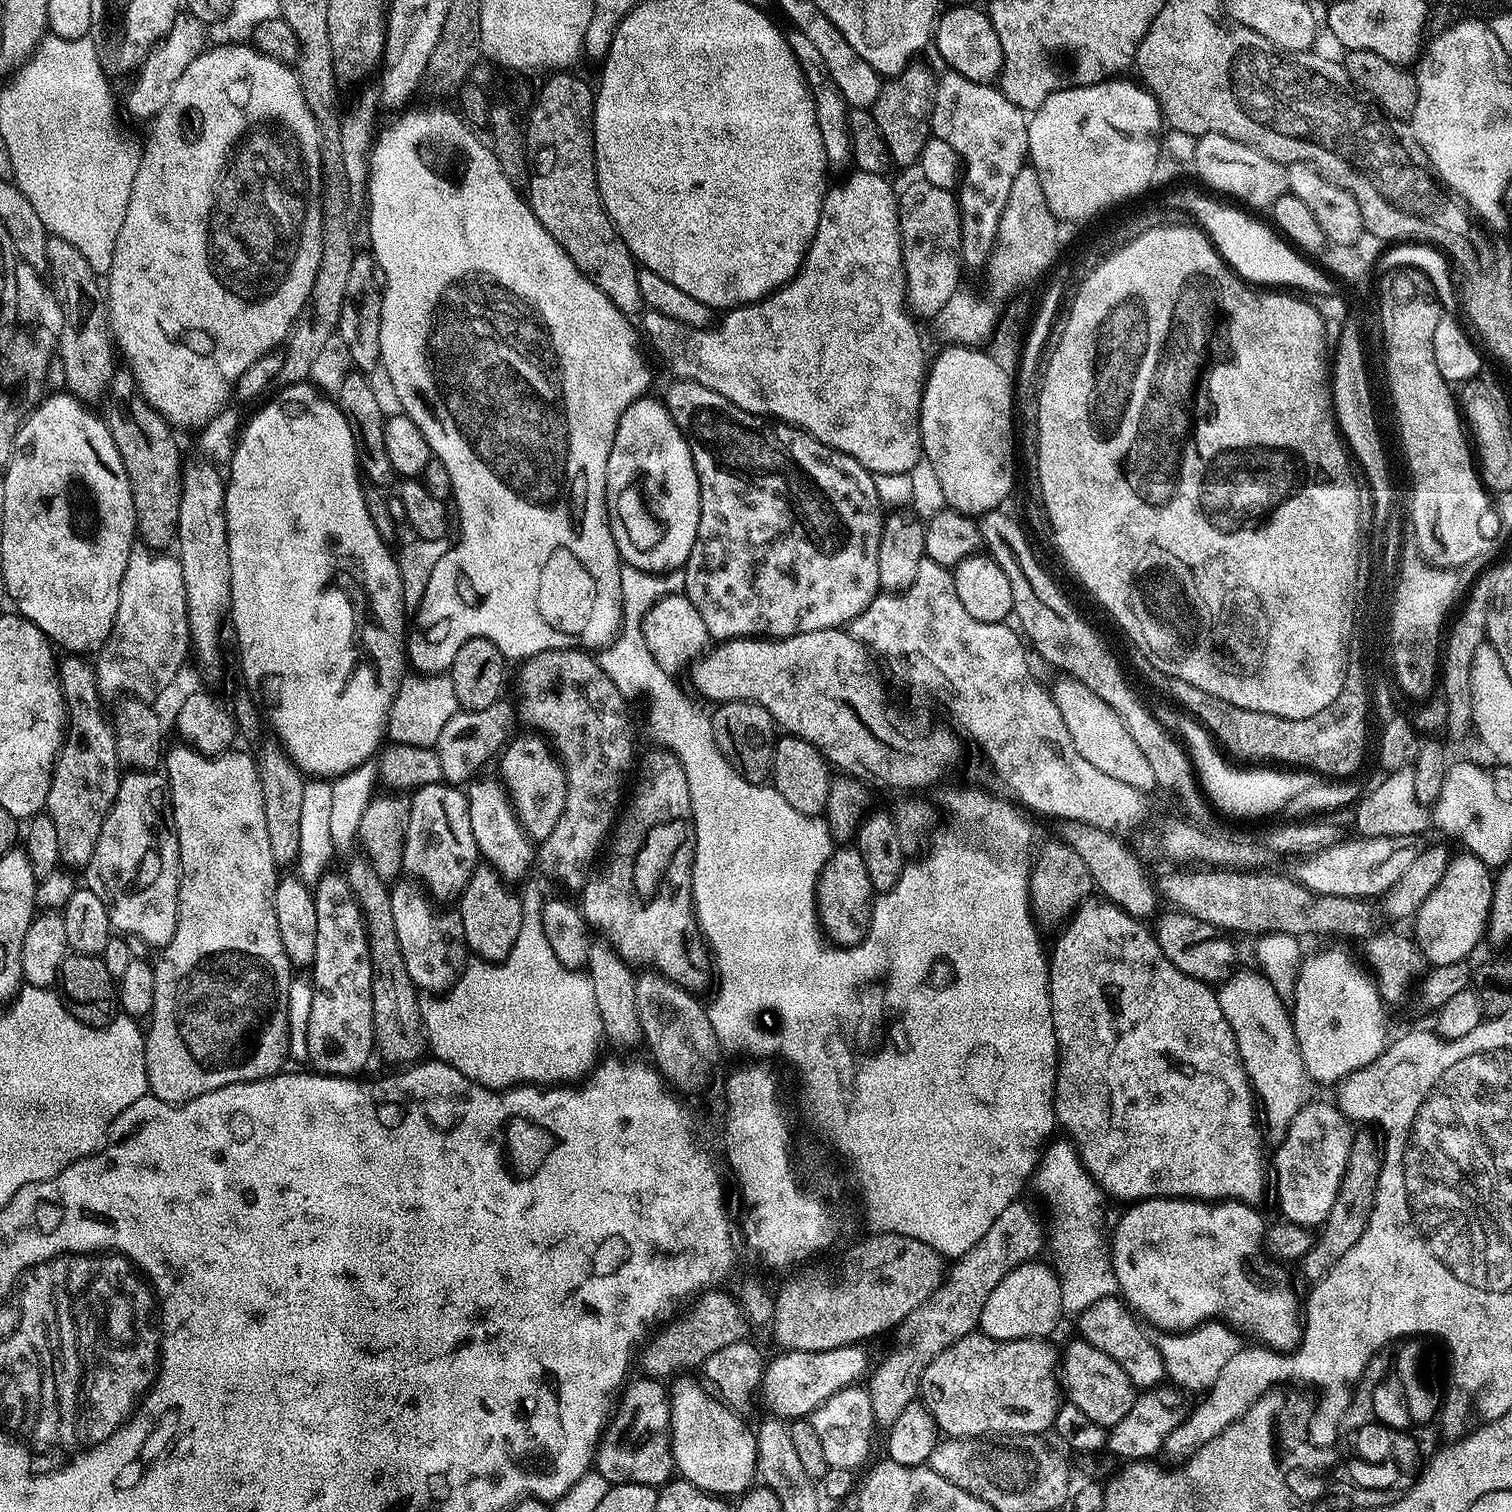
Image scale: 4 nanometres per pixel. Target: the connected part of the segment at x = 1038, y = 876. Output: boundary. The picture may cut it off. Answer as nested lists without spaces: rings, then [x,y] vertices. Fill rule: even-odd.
[[[1060,838],[1041,846],[1036,856],[1036,865],[1031,865],[1028,877],[1030,908],[1041,925],[1059,925],[1065,918],[1071,917],[1076,905],[1091,897],[1093,892],[1092,875],[1086,862],[1082,862],[1082,854],[1075,852]]]

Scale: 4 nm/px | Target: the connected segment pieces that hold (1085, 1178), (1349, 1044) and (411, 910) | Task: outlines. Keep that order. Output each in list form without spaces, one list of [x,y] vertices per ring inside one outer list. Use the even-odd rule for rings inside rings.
[[[1067,1138],[1053,1139],[1045,1148],[1034,1177],[1034,1188],[1035,1184],[1037,1190],[1053,1206],[1052,1228],[1050,1224],[1050,1252],[1052,1248],[1057,1262],[1062,1264],[1062,1270],[1060,1269],[1060,1310],[1065,1317],[1079,1318],[1089,1310],[1095,1309],[1101,1302],[1111,1301],[1108,1299],[1112,1295],[1115,1297],[1120,1290],[1118,1278],[1112,1269],[1110,1252],[1106,1247],[1106,1236],[1100,1233],[1100,1219],[1104,1216],[1106,1193],[1080,1160],[1075,1144]]]
[[[1324,948],[1313,956],[1305,955],[1297,975],[1296,988],[1290,1001],[1292,1030],[1296,1039],[1296,1048],[1304,1063],[1309,1081],[1316,1084],[1339,1085],[1350,1074],[1370,1066],[1390,1043],[1388,1036],[1388,1016],[1383,997],[1375,979],[1364,973],[1364,968],[1348,952],[1340,948]]]
[[[400,878],[391,885],[390,910],[394,910],[394,930],[398,934],[398,946],[402,950],[404,969],[416,988],[420,990],[425,988],[423,991],[428,994],[443,994],[449,988],[453,988],[470,963],[466,930],[459,911],[455,907],[441,906],[437,903],[426,891],[425,885],[415,878]]]

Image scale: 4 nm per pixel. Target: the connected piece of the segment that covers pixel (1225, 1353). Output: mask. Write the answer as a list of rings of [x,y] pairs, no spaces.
[[[1145,1320],[1139,1325],[1143,1337],[1160,1353],[1167,1379],[1190,1392],[1203,1393],[1212,1388],[1226,1363],[1244,1347],[1239,1335],[1223,1321],[1204,1321],[1187,1332],[1168,1332]]]

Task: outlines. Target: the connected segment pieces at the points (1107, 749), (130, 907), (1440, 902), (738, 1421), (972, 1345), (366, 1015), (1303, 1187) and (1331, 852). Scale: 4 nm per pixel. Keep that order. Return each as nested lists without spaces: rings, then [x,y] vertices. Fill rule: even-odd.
[[[1071,678],[1061,681],[1056,692],[1054,691],[1054,699],[1066,730],[1070,730],[1070,738],[1078,754],[1082,754],[1082,758],[1086,758],[1090,766],[1102,770],[1102,774],[1110,774],[1110,778],[1126,782],[1126,786],[1134,786],[1139,792],[1151,793],[1150,790],[1157,787],[1154,771],[1150,770],[1149,763],[1146,762],[1142,750],[1138,750],[1134,738],[1126,734],[1122,718],[1118,718],[1118,714],[1114,714],[1114,710],[1110,710],[1110,706],[1106,706],[1106,702],[1102,702],[1102,698],[1098,698],[1098,694],[1094,694],[1086,686]]]
[[[128,770],[121,775],[118,794],[102,834],[98,834],[98,846],[83,872],[86,887],[102,898],[117,933],[138,935],[156,950],[174,938],[180,909],[180,847],[172,823],[168,781],[159,771]]]
[[[1453,855],[1449,859],[1442,882],[1438,882],[1430,898],[1422,902],[1414,920],[1418,947],[1424,953],[1425,961],[1432,966],[1468,960],[1471,952],[1479,946],[1480,939],[1486,936],[1488,915],[1492,909],[1494,872],[1476,856],[1463,855]]]
[[[688,1384],[677,1392],[673,1391],[670,1396],[670,1447],[676,1463],[675,1471],[704,1492],[711,1492],[712,1495],[721,1498],[739,1498],[753,1487],[758,1476],[756,1433],[751,1427],[748,1429],[744,1425],[743,1415],[729,1411],[724,1404],[697,1384]]]
[[[983,1334],[964,1336],[926,1365],[920,1379],[919,1399],[937,1429],[954,1440],[1044,1434],[1053,1427],[1058,1407],[1058,1352],[1048,1343],[1044,1338],[995,1340]]]
[[[328,870],[314,885],[316,909],[318,910],[318,950],[310,965],[312,985],[312,1006],[308,1023],[308,1060],[315,1071],[326,1076],[347,1076],[360,1074],[368,1064],[376,1044],[374,1026],[374,994],[372,979],[374,967],[372,950],[368,945],[368,925],[364,923],[364,911],[356,900],[348,879],[339,871]]]
[[[1309,1099],[1294,1114],[1290,1126],[1284,1131],[1283,1140],[1275,1145],[1276,1157],[1271,1157],[1270,1168],[1276,1171],[1276,1204],[1285,1221],[1290,1224],[1303,1226],[1323,1225],[1339,1198],[1340,1188],[1343,1185],[1343,1176],[1346,1174],[1347,1164],[1350,1162],[1354,1124],[1349,1120],[1335,1103],[1327,1104],[1324,1100]]]
[[[1368,836],[1356,840],[1341,839],[1339,843],[1305,855],[1290,870],[1290,876],[1317,896],[1340,895],[1357,898],[1380,898],[1402,878],[1402,873],[1414,862],[1413,849],[1400,848],[1401,837]]]

